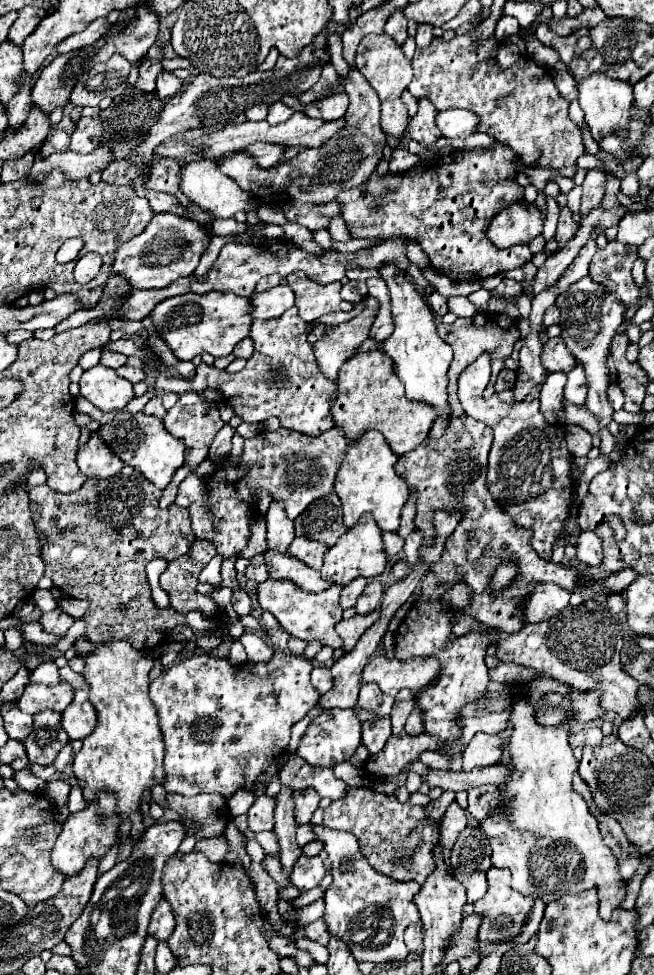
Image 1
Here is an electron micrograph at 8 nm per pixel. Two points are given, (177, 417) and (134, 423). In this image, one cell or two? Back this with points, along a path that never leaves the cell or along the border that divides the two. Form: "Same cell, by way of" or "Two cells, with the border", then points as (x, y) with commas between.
Two cells, with the border (163, 419), (164, 426), (168, 429), (168, 432), (177, 436), (180, 440), (184, 440), (186, 443), (185, 465)

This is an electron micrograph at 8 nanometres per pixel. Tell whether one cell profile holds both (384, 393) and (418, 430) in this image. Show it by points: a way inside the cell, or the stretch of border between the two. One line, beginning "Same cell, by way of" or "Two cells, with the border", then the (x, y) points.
Same cell, by way of (402, 412)

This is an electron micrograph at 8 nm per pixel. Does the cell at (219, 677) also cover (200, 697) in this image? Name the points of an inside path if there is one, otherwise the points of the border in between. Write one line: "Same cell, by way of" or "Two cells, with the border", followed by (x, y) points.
Same cell, by way of (211, 686)

